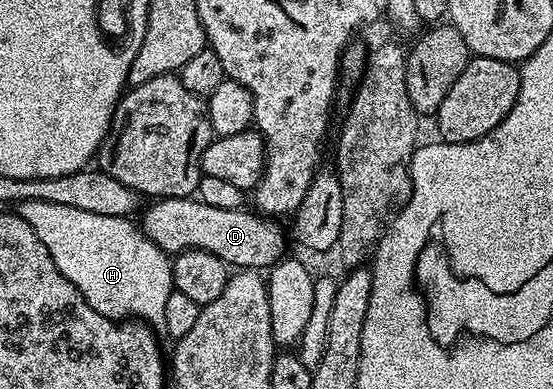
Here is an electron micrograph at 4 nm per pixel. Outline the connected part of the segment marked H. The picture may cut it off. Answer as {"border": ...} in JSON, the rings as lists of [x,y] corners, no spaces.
{"border":[[[20,201],[17,212],[33,231],[37,231],[37,239],[45,243],[45,251],[53,259],[57,271],[69,279],[81,291],[85,303],[93,307],[101,315],[111,321],[126,321],[138,319],[151,326],[152,329],[162,330],[165,323],[165,302],[173,292],[172,258],[153,239],[143,234],[134,220],[113,215],[93,215],[93,211],[81,211],[81,207],[64,207],[61,203],[45,203],[44,201]]]}

